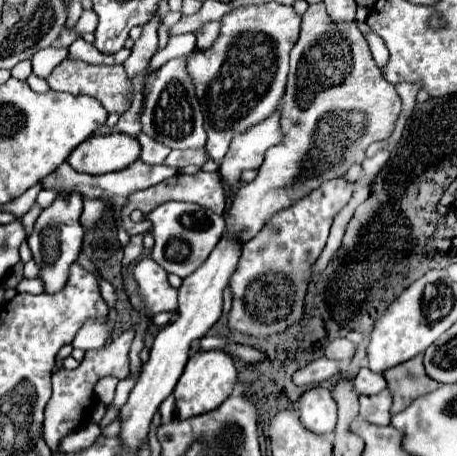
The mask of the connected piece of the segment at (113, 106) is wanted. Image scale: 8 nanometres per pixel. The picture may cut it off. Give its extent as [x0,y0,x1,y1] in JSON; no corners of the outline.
[46,59,134,115]

